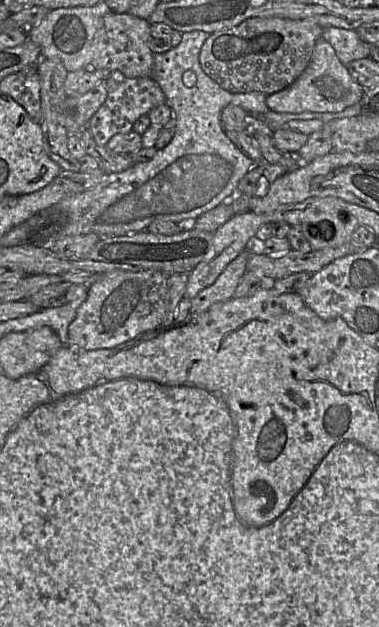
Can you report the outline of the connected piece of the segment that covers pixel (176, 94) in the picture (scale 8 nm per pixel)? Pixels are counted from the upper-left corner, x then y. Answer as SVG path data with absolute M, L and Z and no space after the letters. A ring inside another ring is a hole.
M204 31L184 32L178 46L167 52L154 54L150 77L164 92L166 103L172 109L172 115L176 120L176 131L170 143L164 148L157 149L151 160L135 162L125 171L107 174L99 184L91 189L71 195L54 204L58 205L65 214L65 225L51 237L94 233L100 239L106 239L146 231L154 221L171 221L185 228L191 221L236 193L239 181L256 166L256 163L226 135L221 121L223 108L230 104L240 106L247 114L262 118L272 131L292 120L292 116L270 110L263 103L259 93L231 93L211 79L203 71L199 61L200 50L209 35ZM186 71L193 71L196 75L197 81L192 87L187 87L183 82L183 74Z

